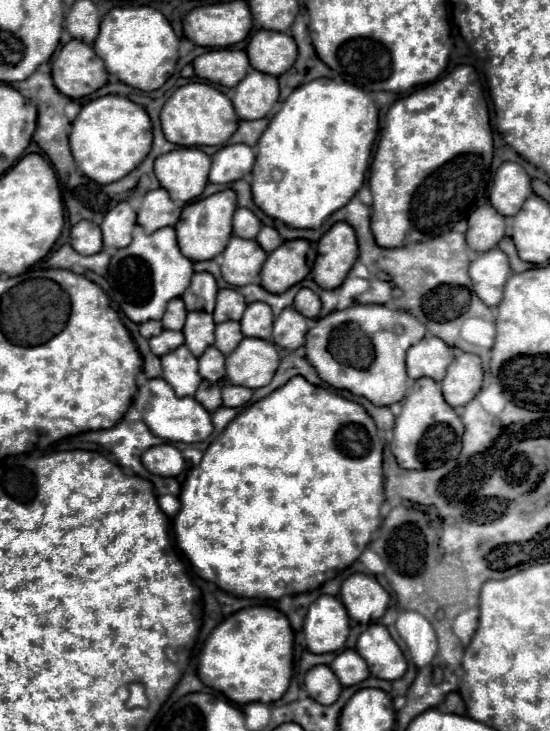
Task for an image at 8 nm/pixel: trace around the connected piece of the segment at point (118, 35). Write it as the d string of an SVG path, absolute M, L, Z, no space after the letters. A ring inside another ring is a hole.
M118 6L102 18L94 52L120 82L148 92L158 90L172 76L178 62L178 44L180 38L160 10L150 6Z

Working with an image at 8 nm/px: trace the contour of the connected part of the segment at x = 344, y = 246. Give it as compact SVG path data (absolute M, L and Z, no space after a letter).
M336 222L318 242L312 278L320 288L338 288L358 258L356 232L348 222Z

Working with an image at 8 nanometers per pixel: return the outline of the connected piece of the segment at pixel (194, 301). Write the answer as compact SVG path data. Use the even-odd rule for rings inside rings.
M198 272L192 276L192 282L190 282L188 290L184 292L182 300L188 310L212 312L216 294L218 294L218 286L216 286L214 276L210 272Z

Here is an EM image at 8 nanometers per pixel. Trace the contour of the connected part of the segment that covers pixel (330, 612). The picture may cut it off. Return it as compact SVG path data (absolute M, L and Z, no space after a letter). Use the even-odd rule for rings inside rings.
M328 594L316 598L310 604L304 620L304 636L308 650L314 654L342 650L350 630L348 620L348 612L344 604L340 604L340 598Z

